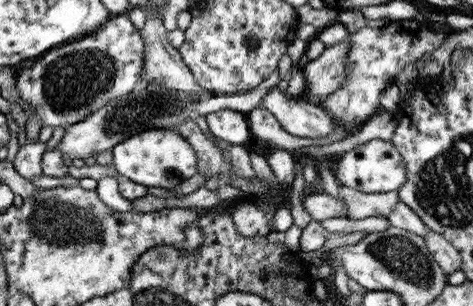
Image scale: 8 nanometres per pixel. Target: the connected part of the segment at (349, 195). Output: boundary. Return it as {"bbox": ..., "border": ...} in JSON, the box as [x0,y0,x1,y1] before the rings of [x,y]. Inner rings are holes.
{"bbox":[338,183,399,220],"border":[[[338,183],[338,192],[348,205],[348,218],[356,220],[380,216],[387,218],[399,199],[398,190],[368,193],[340,183]]]}

